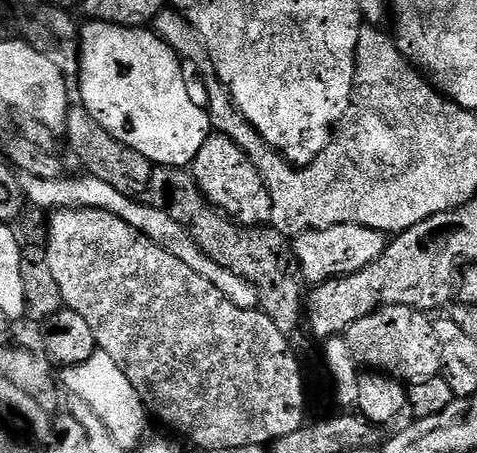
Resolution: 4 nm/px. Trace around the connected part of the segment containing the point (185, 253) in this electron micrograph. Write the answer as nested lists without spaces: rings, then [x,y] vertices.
[[[85,173],[84,178],[68,177],[61,176],[56,180],[42,180],[38,176],[29,174],[19,175],[25,199],[31,205],[33,202],[38,209],[55,212],[61,208],[81,206],[110,212],[114,216],[126,220],[126,224],[130,224],[130,228],[142,232],[154,244],[158,244],[166,252],[170,252],[170,256],[178,256],[178,260],[182,260],[182,264],[194,268],[194,272],[198,272],[198,276],[206,276],[206,280],[210,280],[210,284],[214,284],[214,288],[218,288],[218,292],[222,292],[231,302],[238,304],[238,308],[255,310],[259,307],[260,301],[256,287],[250,285],[246,280],[242,280],[242,276],[234,276],[234,272],[222,268],[222,264],[214,264],[214,260],[210,260],[210,256],[206,256],[206,252],[202,252],[202,248],[198,248],[191,232],[182,224],[178,224],[178,220],[166,216],[166,212],[158,212],[158,208],[150,208],[146,204],[138,204],[138,200],[130,200],[130,196],[122,196],[122,192],[117,192],[111,184],[105,184],[90,173]]]

